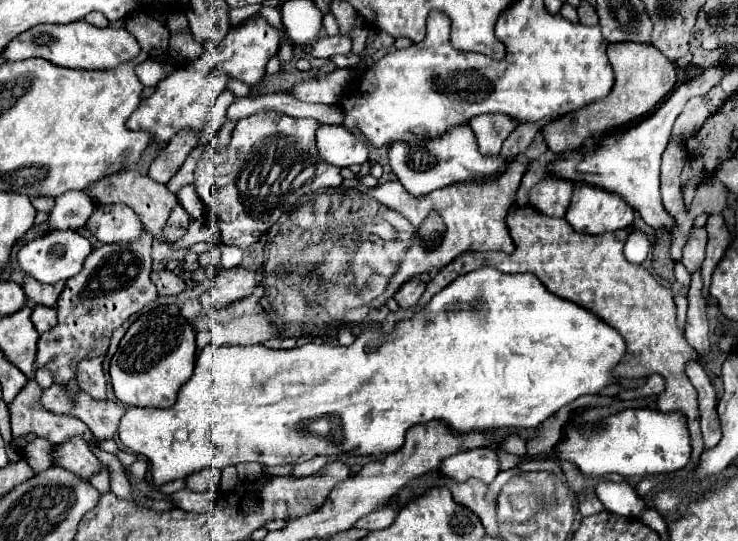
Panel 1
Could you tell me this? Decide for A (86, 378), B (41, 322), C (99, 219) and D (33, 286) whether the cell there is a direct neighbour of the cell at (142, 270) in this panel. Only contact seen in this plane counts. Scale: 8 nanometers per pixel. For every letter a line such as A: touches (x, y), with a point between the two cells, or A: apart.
A: touches (85, 359)
B: touches (55, 325)
C: touches (126, 242)
D: touches (60, 293)

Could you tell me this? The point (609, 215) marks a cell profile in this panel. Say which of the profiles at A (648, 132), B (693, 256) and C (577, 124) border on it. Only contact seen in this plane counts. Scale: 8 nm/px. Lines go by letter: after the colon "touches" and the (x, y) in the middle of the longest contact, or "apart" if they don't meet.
A: touches (611, 192)
B: apart
C: apart

